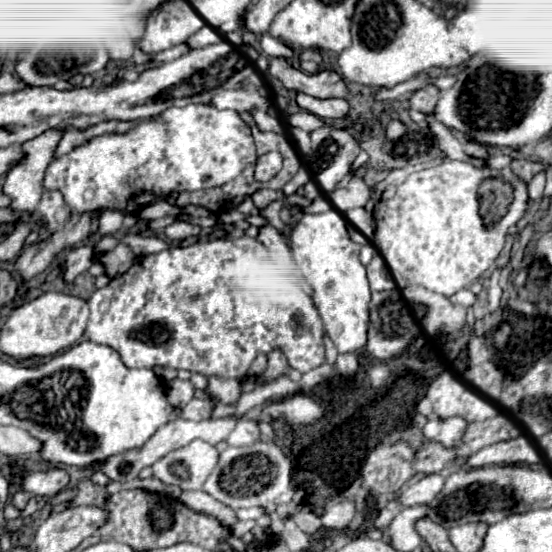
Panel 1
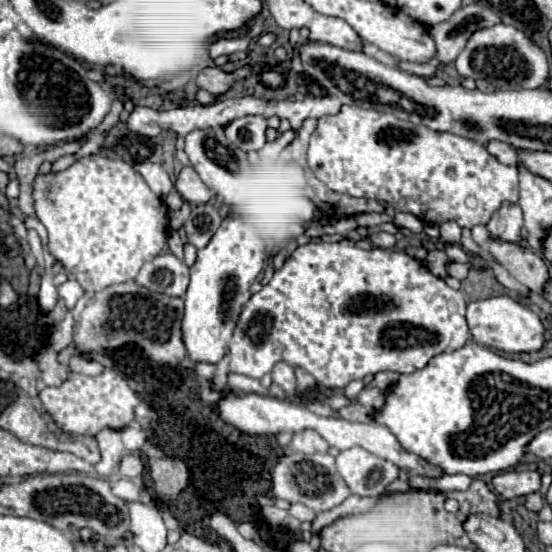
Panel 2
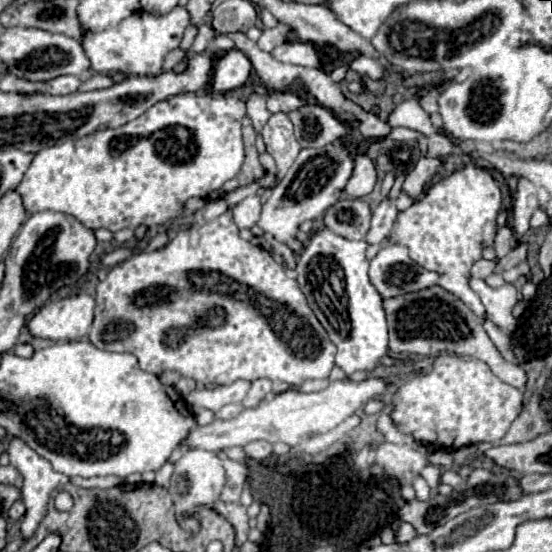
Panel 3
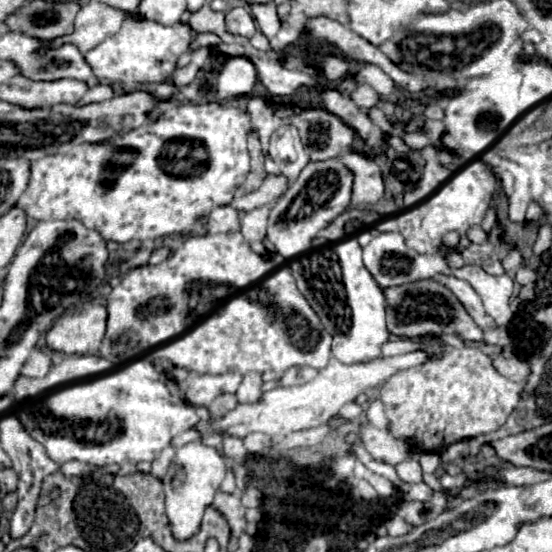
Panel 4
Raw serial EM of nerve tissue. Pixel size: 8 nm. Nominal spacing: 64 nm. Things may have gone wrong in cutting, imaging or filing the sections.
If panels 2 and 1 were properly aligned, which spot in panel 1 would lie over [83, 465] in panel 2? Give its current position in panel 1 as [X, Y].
[480, 456]

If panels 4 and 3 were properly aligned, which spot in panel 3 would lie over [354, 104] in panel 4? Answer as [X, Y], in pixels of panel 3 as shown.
[348, 95]

